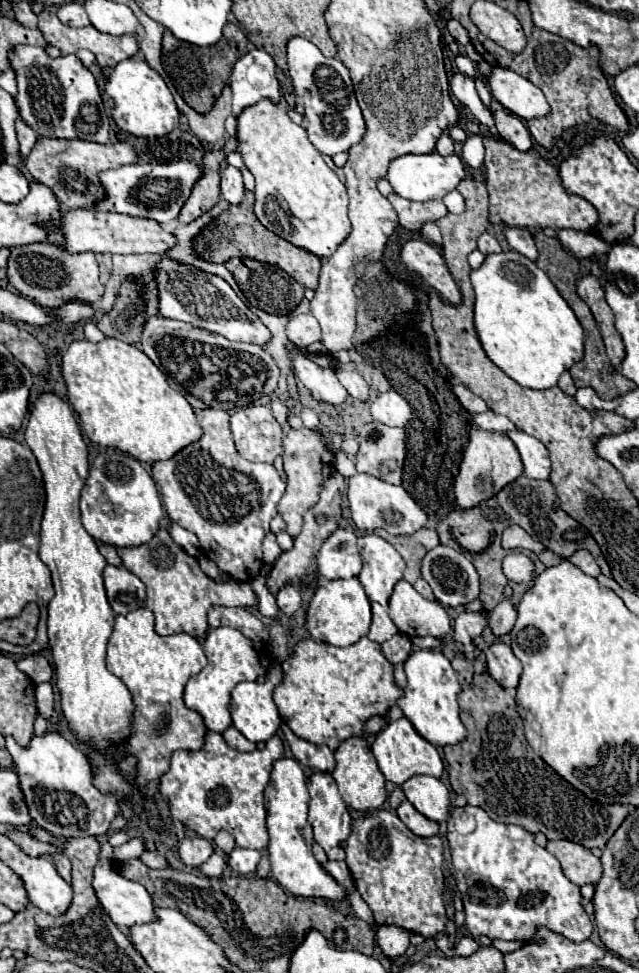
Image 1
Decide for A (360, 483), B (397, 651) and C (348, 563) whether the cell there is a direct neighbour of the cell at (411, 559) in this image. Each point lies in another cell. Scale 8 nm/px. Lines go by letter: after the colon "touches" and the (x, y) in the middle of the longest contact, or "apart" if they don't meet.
A: touches (400, 534)
B: apart
C: apart

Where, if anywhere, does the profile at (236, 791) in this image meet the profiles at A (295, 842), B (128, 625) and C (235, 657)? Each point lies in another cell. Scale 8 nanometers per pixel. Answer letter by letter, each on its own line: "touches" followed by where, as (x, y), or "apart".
A: touches (264, 802)
B: touches (184, 749)
C: touches (214, 731)

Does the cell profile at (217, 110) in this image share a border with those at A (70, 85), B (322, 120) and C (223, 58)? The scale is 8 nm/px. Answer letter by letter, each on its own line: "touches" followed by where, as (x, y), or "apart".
A: apart
B: apart
C: touches (215, 100)

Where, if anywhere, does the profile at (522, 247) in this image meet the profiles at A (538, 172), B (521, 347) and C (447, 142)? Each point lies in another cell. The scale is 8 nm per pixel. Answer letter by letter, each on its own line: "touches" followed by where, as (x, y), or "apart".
A: touches (520, 227)
B: touches (522, 254)
C: apart

